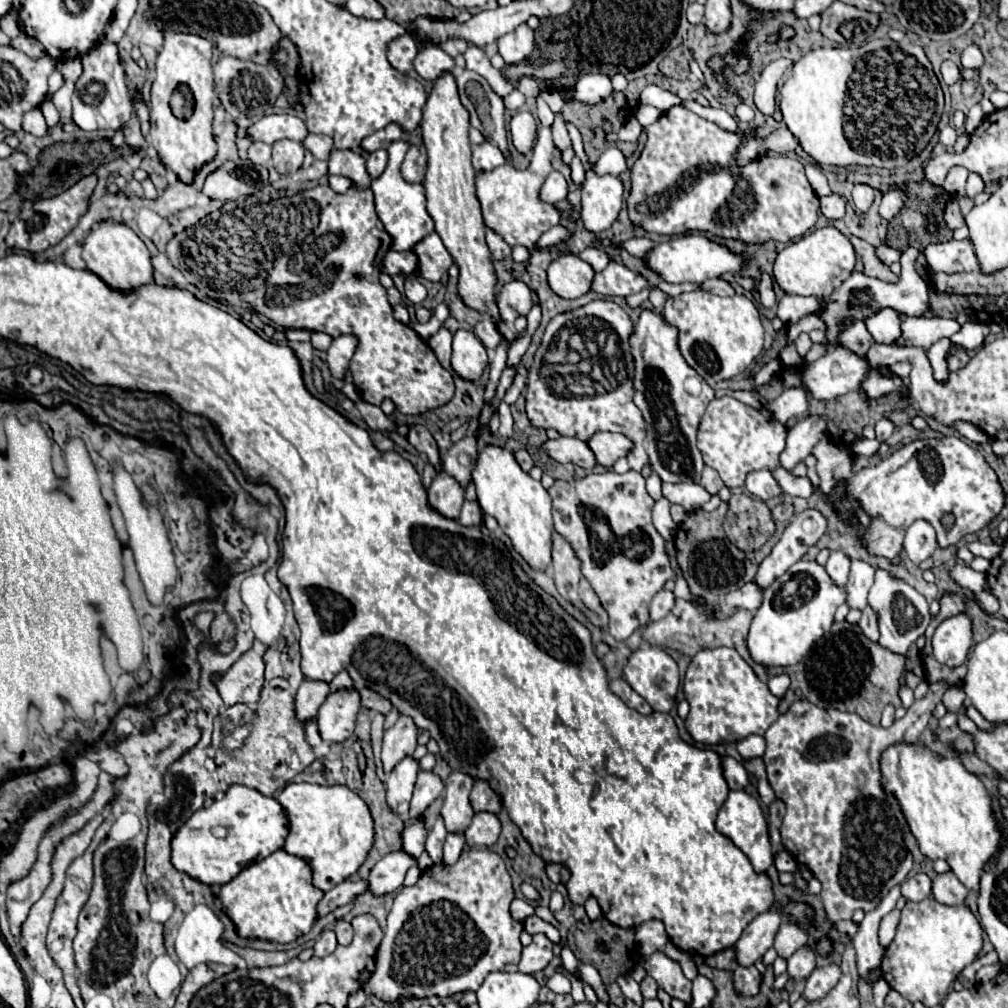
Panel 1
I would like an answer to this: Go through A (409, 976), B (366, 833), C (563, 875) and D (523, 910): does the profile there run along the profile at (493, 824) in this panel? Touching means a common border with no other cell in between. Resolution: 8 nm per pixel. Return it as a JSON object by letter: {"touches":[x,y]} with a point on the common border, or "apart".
{"A":{"touches":[480,847]},"B":"apart","C":"apart","D":"apart"}

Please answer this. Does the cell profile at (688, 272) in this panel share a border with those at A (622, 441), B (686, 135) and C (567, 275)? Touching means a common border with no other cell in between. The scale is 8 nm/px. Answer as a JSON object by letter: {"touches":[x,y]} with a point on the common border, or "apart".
{"A":"apart","B":{"touches":[686,233]},"C":"apart"}

